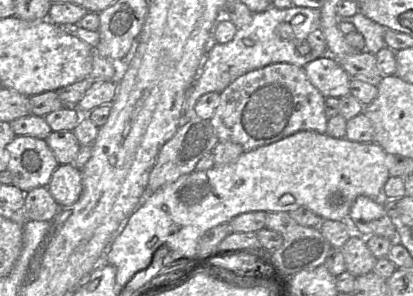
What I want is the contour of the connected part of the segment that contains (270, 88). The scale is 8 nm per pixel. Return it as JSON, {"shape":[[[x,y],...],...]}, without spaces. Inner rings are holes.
{"shape":[[[275,63],[247,72],[220,93],[220,102],[210,123],[219,139],[239,144],[244,152],[275,143],[299,131],[326,133],[328,118],[325,114],[325,97],[310,82],[304,67],[288,63]]]}

